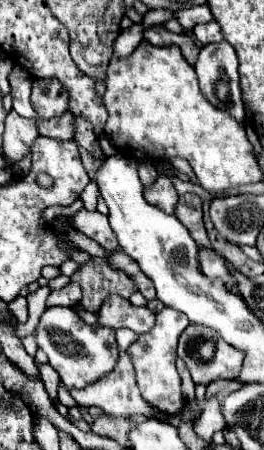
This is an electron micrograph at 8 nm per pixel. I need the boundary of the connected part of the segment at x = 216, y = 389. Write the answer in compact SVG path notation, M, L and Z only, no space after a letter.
M216 380L216 382L212 382L208 388L206 388L206 398L210 398L210 396L216 396L220 402L232 392L232 390L238 390L240 388L240 384L236 384L236 382L228 382L228 380Z

